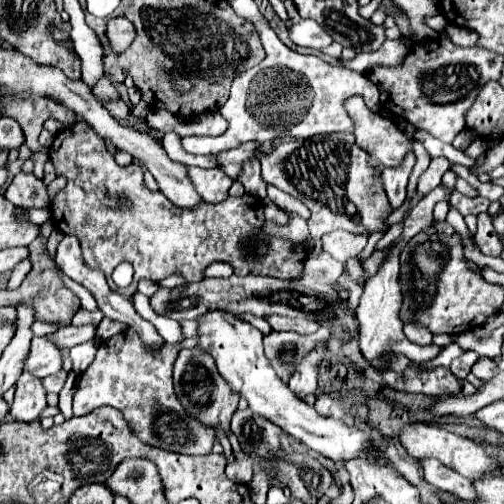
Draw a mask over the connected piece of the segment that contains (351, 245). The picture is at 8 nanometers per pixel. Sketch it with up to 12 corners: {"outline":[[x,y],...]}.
{"outline":[[325,235],[323,249],[341,263],[359,255],[365,237]]}

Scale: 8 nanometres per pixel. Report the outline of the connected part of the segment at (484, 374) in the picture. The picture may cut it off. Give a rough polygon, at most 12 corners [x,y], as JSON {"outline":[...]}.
{"outline":[[483,357],[473,365],[477,379],[491,379],[497,371],[497,363]]}

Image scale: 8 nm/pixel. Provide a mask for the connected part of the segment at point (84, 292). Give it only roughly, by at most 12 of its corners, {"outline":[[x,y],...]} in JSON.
{"outline":[[57,266],[65,286],[73,291],[87,310],[97,309],[93,295],[81,284],[67,277]]}

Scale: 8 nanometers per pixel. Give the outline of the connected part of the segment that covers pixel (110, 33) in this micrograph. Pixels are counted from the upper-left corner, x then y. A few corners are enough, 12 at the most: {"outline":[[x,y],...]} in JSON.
{"outline":[[127,18],[111,19],[106,37],[116,53],[131,45],[135,28]]}

